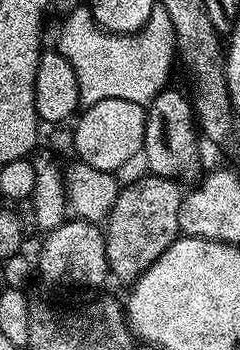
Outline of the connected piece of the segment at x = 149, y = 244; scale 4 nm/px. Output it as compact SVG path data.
M144 175L122 186L117 203L105 222L104 257L112 278L134 283L158 257L175 242L179 232L179 212L185 189L173 177Z

